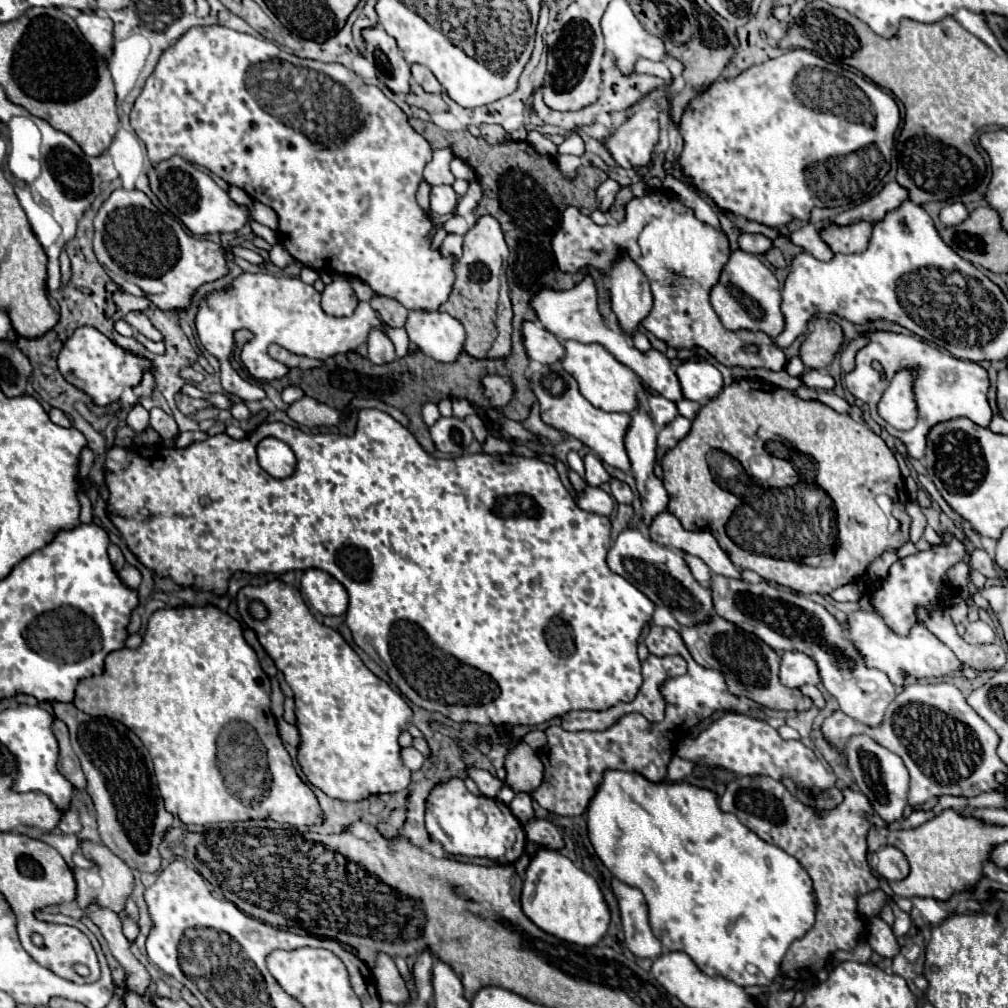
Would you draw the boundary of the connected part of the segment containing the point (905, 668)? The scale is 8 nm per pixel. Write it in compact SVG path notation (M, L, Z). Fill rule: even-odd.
M855 611L849 615L847 631L857 649L865 655L867 667L877 667L885 671L893 685L903 685L907 677L923 679L923 677L953 675L961 667L955 653L947 645L937 641L937 637L933 637L933 633L925 629L925 625L915 625L909 637L899 637L873 611Z

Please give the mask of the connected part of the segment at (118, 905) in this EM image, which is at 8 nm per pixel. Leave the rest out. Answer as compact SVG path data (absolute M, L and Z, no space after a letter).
M83 841L81 849L83 849L83 855L95 863L95 867L89 869L91 875L89 875L89 879L85 879L87 881L87 885L85 885L87 889L77 889L77 903L79 903L79 907L81 909L89 909L89 905L93 901L97 901L97 905L103 907L103 909L111 909L115 913L123 913L127 897L131 895L133 885L135 885L135 877L133 877L131 869L117 855L113 855L105 845Z

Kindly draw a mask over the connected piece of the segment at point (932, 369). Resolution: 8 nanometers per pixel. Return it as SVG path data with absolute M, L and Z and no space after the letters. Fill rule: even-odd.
M873 331L867 335L869 343L857 351L857 367L845 375L847 389L861 401L865 401L871 407L871 417L887 429L893 437L897 437L905 447L907 453L915 459L921 459L925 453L925 437L927 431L941 421L949 421L955 417L969 417L973 423L987 427L991 421L991 407L987 401L987 389L991 385L987 369L973 361L963 361L953 355L947 355L919 337L905 335L905 333L893 333L893 331ZM901 369L909 369L915 373L913 379L913 397L917 405L917 425L911 431L899 431L889 429L889 423L885 423L877 413L877 403L885 389L889 387L889 381L893 375Z

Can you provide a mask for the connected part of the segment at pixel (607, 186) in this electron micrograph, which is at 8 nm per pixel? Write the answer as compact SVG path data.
M607 179L605 183L601 183L601 187L597 189L597 199L599 199L601 211L609 211L609 207L611 207L611 203L613 203L619 189L621 189L621 185L613 179Z

